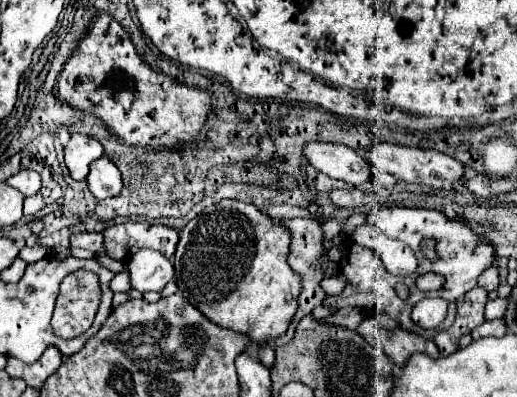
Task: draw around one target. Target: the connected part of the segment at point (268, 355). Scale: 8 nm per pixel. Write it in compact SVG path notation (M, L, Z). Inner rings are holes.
M268 343L258 346L258 356L262 364L271 369L275 361L275 353Z

